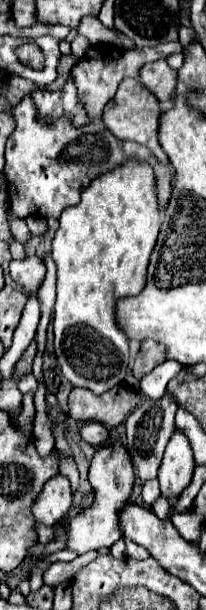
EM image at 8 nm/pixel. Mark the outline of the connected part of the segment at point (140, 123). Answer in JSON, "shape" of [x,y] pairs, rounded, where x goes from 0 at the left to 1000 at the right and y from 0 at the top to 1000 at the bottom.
{"shape":[[[607,128],[558,154],[558,161],[510,174],[500,180],[500,200],[510,207],[587,230],[646,230],[665,236],[714,239],[782,269],[820,269],[811,252],[782,246],[782,236],[762,230],[762,213],[772,213],[772,190],[782,190],[782,177],[772,177],[772,164],[704,144],[675,138],[665,128]]]}

